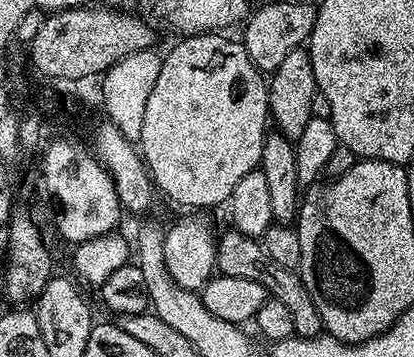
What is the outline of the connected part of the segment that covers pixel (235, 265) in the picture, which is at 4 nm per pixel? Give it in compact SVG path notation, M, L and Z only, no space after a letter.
M234 227L220 232L216 240L215 262L222 276L231 278L247 278L260 281L270 296L285 303L285 307L293 313L295 334L298 337L317 337L324 332L323 320L313 303L313 295L309 295L302 277L294 269L277 263L262 245L258 238L249 237Z

